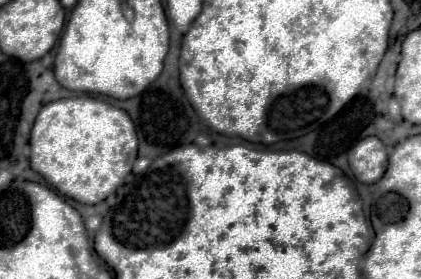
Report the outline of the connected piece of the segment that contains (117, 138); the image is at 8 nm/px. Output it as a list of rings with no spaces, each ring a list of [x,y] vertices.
[[[71,97],[41,107],[31,129],[31,167],[61,195],[95,205],[115,193],[137,159],[137,133],[127,111],[95,97]]]

